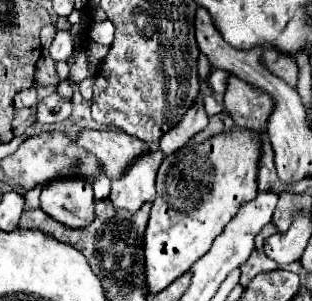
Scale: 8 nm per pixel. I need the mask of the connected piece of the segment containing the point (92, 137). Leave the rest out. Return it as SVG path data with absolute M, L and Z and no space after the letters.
M83 128L77 136L77 144L93 154L105 176L115 178L123 168L139 154L145 152L149 146L139 138L131 138L125 132L117 130L89 130Z

